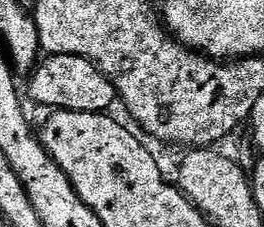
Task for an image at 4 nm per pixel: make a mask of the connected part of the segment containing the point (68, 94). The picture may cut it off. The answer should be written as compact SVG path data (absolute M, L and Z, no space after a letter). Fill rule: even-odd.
M50 56L43 59L33 69L30 78L30 96L36 103L43 104L46 110L109 113L114 100L116 104L119 99L118 90L114 87L114 81L106 73L101 72L88 58Z

